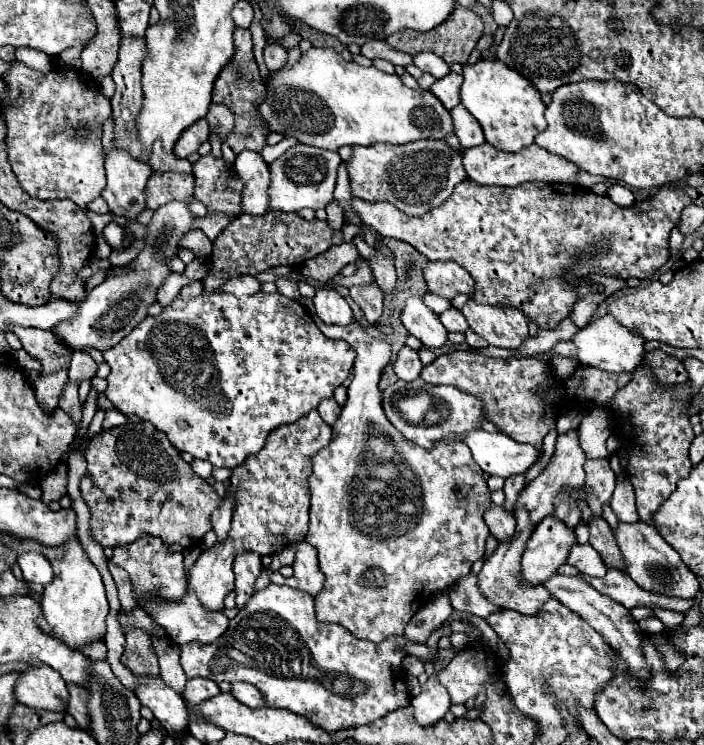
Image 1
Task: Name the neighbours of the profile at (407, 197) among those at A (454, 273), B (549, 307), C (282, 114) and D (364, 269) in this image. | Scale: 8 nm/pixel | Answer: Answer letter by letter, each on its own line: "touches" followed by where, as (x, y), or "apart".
A: apart
B: touches (406, 212)
C: touches (399, 143)
D: apart

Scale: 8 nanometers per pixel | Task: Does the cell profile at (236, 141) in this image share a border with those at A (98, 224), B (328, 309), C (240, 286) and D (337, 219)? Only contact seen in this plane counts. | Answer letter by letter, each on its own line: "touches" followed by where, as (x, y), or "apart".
A: apart
B: apart
C: apart
D: apart

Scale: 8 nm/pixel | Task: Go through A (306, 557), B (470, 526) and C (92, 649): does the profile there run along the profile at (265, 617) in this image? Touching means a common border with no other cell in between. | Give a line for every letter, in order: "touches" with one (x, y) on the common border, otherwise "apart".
A: touches (293, 588)
B: touches (348, 630)
C: apart

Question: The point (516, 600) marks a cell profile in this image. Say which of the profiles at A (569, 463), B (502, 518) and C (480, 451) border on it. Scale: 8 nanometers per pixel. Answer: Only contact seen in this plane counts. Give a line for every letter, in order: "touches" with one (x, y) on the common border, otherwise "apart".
A: touches (528, 515)
B: touches (514, 528)
C: apart

